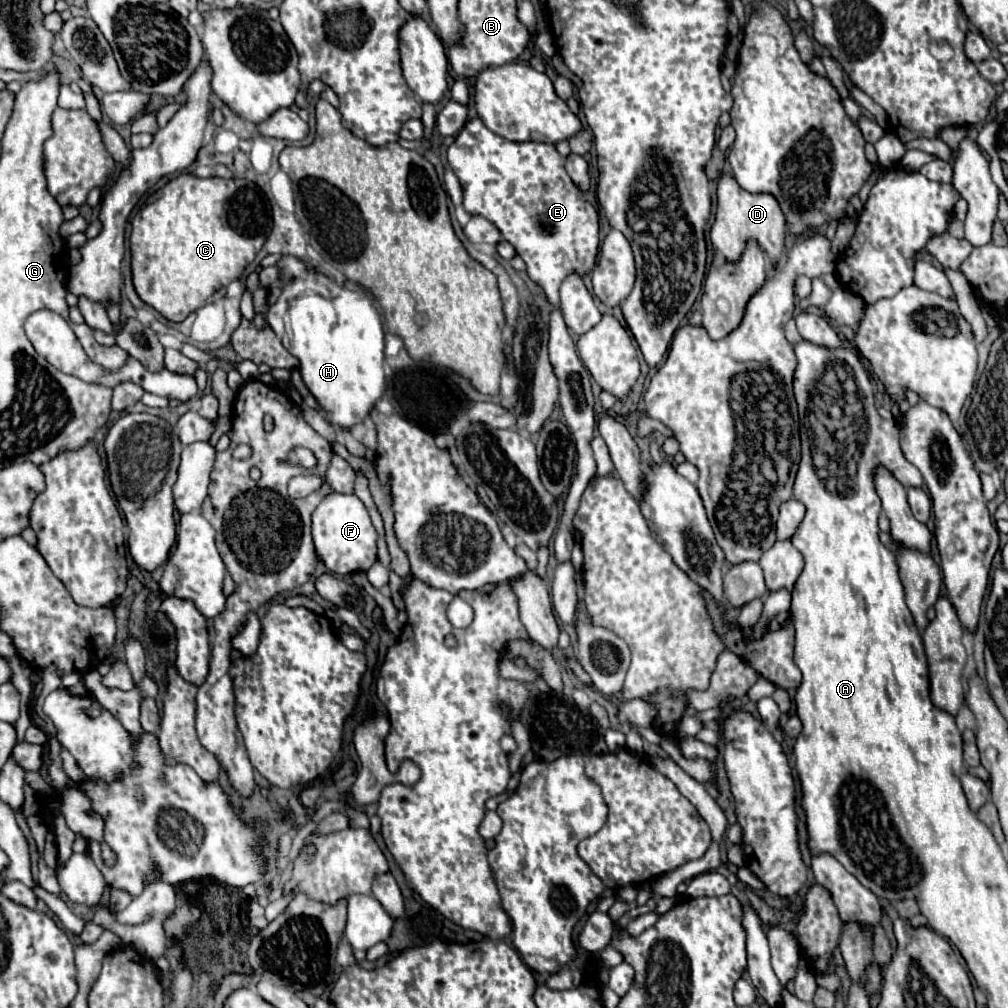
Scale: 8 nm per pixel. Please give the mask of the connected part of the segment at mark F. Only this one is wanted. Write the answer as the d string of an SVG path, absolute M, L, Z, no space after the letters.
M327 494L313 512L313 544L317 556L325 566L339 574L349 576L355 572L365 572L377 562L377 532L371 524L371 518L357 496Z

